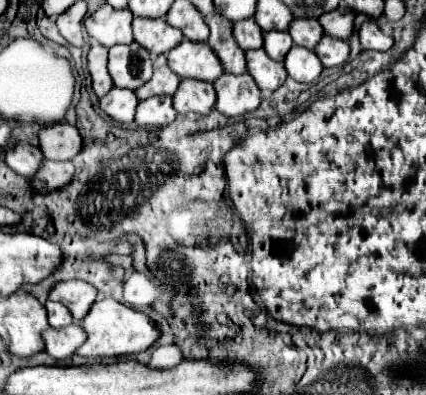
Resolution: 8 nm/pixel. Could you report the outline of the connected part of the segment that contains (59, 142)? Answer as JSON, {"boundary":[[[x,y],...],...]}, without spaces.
{"boundary":[[[55,123],[39,131],[41,151],[51,161],[71,161],[83,147],[83,137],[75,125]]]}

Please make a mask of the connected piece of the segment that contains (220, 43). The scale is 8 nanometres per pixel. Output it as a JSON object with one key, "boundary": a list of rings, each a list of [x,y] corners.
{"boundary":[[[213,15],[207,19],[207,23],[211,29],[207,43],[215,49],[225,71],[233,75],[245,73],[247,71],[247,63],[243,63],[245,51],[239,47],[239,43],[235,43],[235,37],[231,35],[233,23],[229,19],[223,19],[223,15]]]}

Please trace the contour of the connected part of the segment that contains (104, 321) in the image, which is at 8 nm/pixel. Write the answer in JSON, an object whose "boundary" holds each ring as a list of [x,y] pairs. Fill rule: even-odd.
{"boundary":[[[97,299],[83,319],[83,327],[87,331],[87,341],[77,349],[77,355],[87,359],[107,359],[121,355],[137,355],[147,351],[159,339],[159,327],[141,311],[135,311],[115,299]]]}

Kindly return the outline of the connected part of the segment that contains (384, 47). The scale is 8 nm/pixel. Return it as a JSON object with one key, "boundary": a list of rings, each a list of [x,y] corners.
{"boundary":[[[367,21],[359,27],[359,39],[363,49],[373,49],[373,51],[389,51],[395,45],[395,39],[391,33],[383,31],[377,21]]]}

